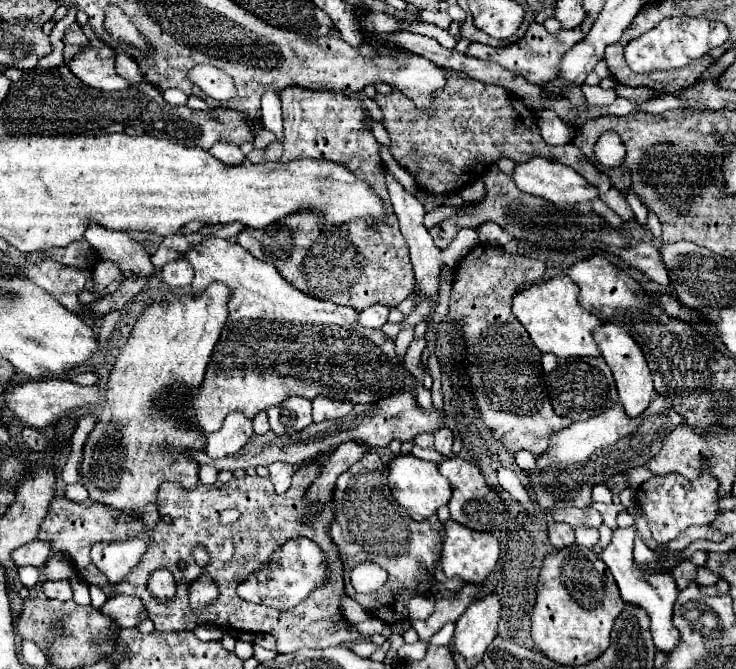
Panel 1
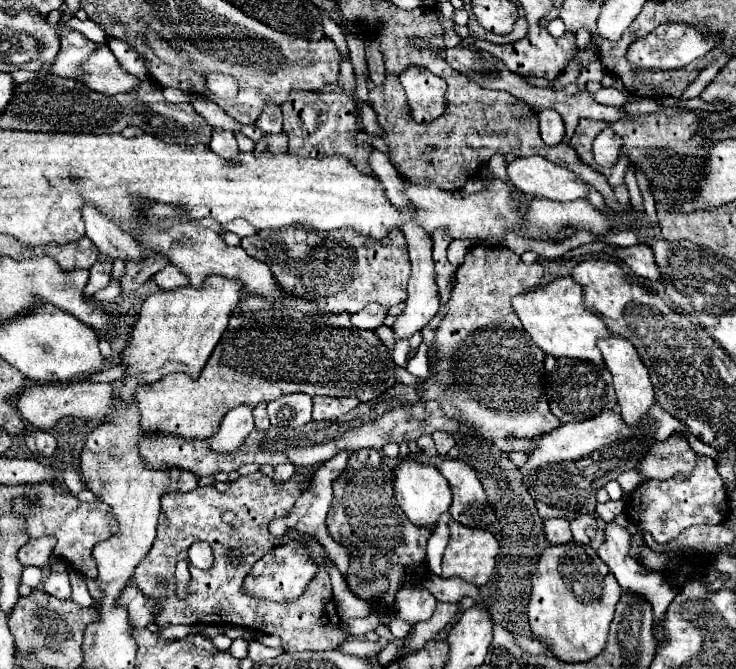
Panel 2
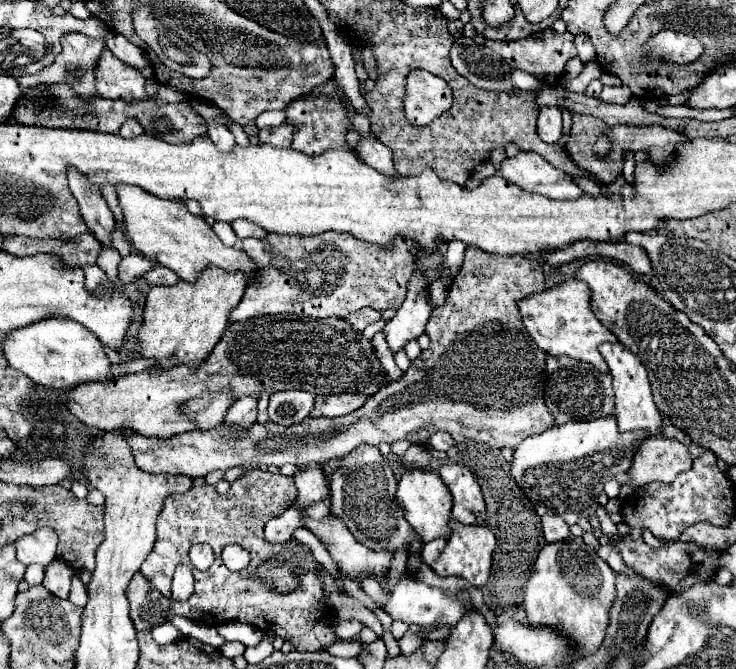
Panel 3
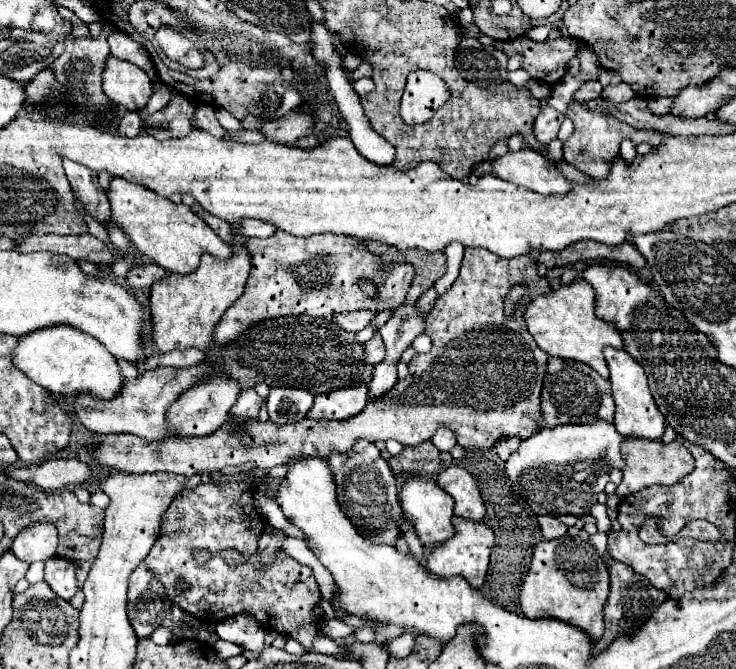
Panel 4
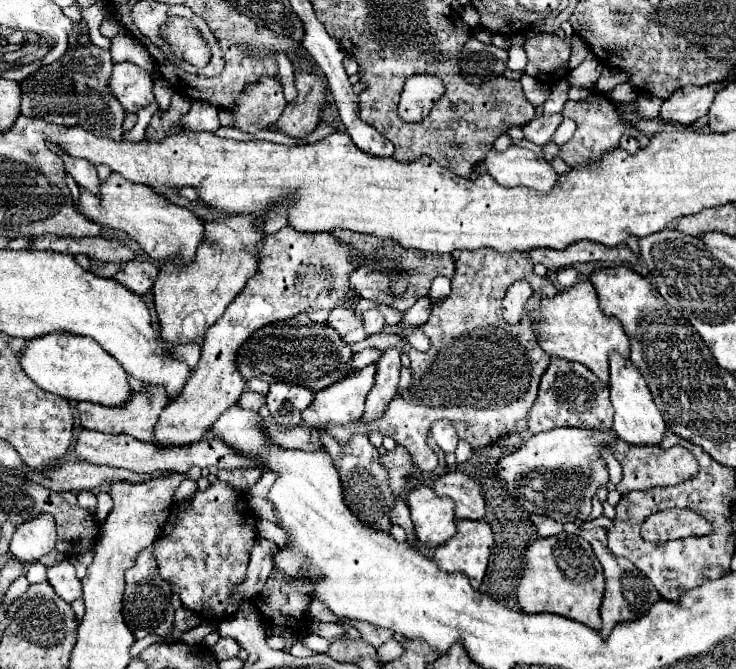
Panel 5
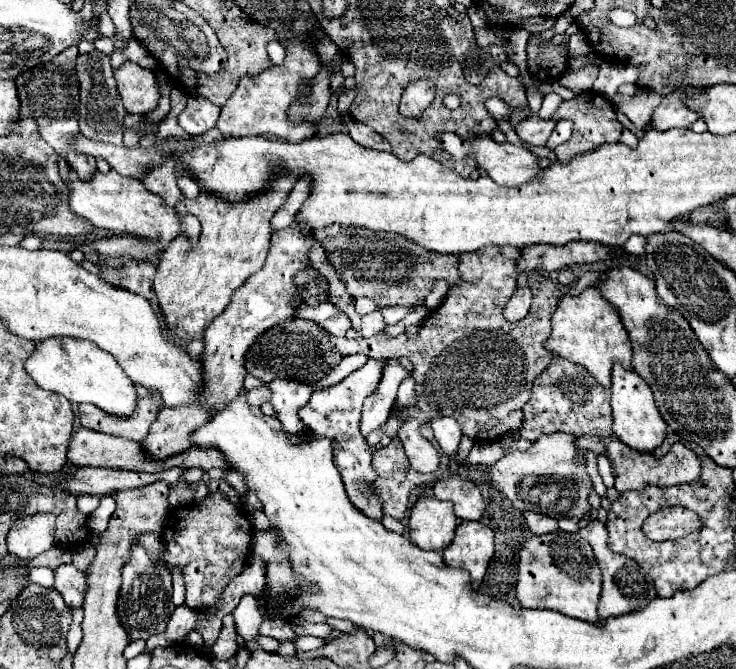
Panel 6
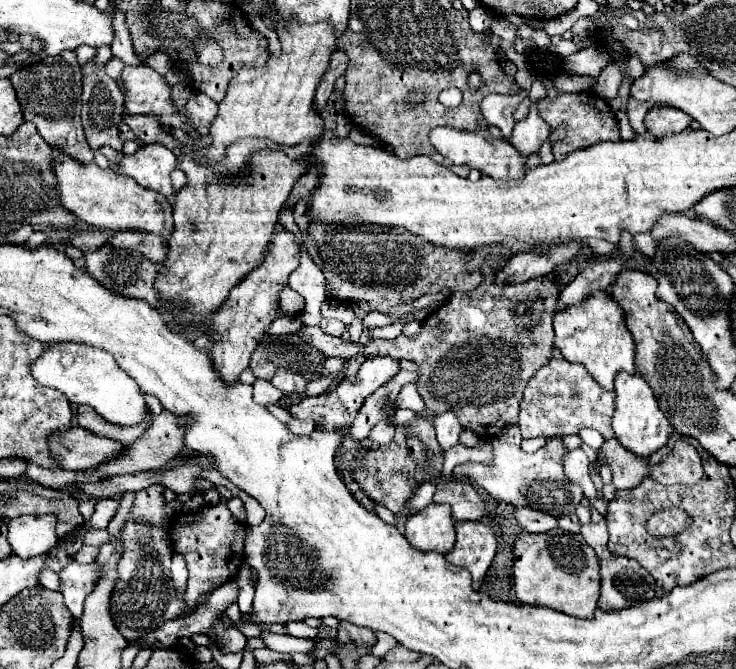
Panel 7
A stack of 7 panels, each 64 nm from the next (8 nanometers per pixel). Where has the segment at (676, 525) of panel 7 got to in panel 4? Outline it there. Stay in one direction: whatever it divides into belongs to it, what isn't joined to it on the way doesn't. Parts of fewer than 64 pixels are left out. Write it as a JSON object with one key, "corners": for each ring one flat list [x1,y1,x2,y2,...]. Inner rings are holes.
{"corners":[[652,518,646,520,646,524,640,528,640,538,644,542,648,542,648,544,666,544,670,540,670,538,666,538,666,536,662,536,658,532,658,526,656,526,656,522],[694,520,682,528,680,536,710,542,710,540,720,540,720,530,714,524,710,524,708,520]]}

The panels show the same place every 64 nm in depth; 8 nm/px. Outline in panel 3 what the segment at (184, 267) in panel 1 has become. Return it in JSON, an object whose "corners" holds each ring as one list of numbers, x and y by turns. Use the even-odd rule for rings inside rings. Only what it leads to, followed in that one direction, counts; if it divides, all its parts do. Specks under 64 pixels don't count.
{"corners":[[158,266,154,270,150,270,144,280,148,284,156,284,156,286,174,286,176,282,180,282,180,276,176,272,172,272,170,268,164,268,164,266]]}

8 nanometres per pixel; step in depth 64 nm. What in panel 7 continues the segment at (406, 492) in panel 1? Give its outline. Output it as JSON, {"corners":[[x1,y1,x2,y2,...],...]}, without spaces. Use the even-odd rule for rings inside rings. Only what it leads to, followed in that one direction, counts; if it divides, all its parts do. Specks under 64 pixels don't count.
{"corners":[[432,502,424,512,408,516,404,536,422,552,450,552,454,546,454,520,448,504]]}

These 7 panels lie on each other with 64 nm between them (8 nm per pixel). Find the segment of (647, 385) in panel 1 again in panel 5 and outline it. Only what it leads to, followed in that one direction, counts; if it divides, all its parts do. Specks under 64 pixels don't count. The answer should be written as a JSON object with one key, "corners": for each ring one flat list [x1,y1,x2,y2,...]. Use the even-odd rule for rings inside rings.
{"corners":[[610,352,608,362,610,362,610,400,616,410,614,432,630,444,660,444,666,424,664,424,664,418,650,396,644,376,628,358,620,356,618,352,614,352,614,354]]}

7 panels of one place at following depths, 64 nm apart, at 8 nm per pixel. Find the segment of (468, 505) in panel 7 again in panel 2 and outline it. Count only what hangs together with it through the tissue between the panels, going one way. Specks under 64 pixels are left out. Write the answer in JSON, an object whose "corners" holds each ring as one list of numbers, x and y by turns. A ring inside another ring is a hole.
{"corners":[[446,458,438,470,450,482,452,504,450,514,456,522,468,528,488,528,490,524,500,524,496,510,486,498,486,492,476,476,476,470,462,460]]}

